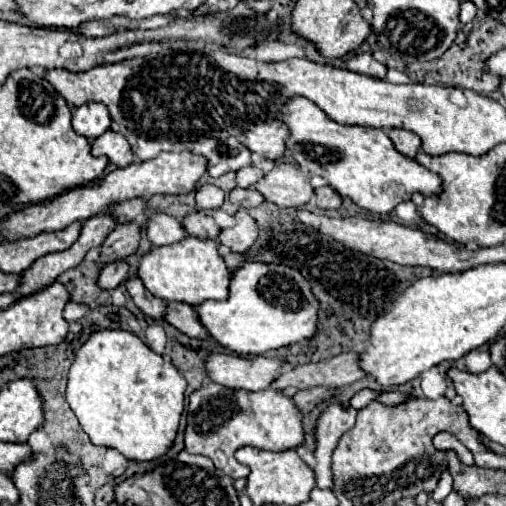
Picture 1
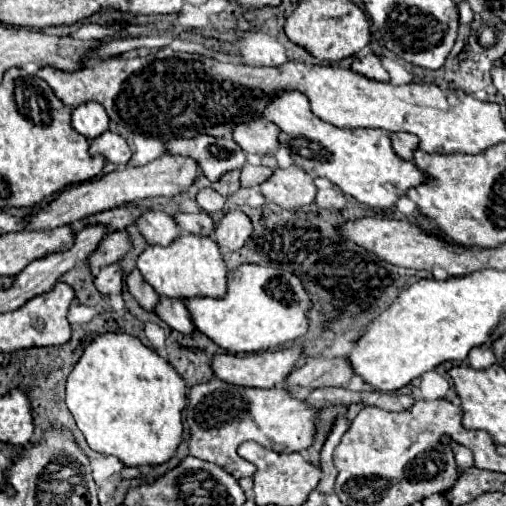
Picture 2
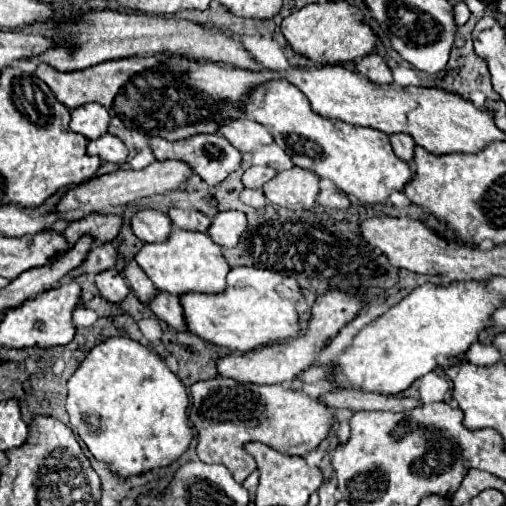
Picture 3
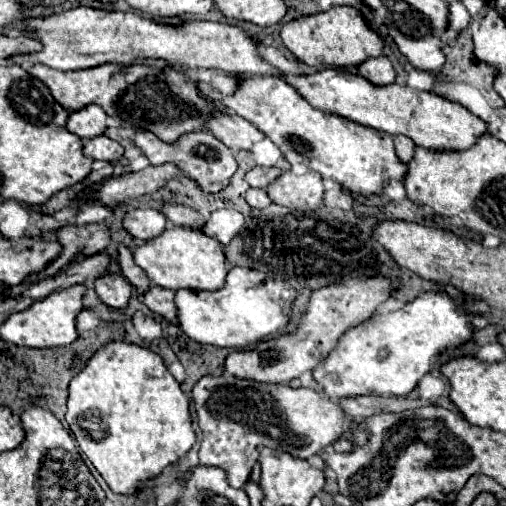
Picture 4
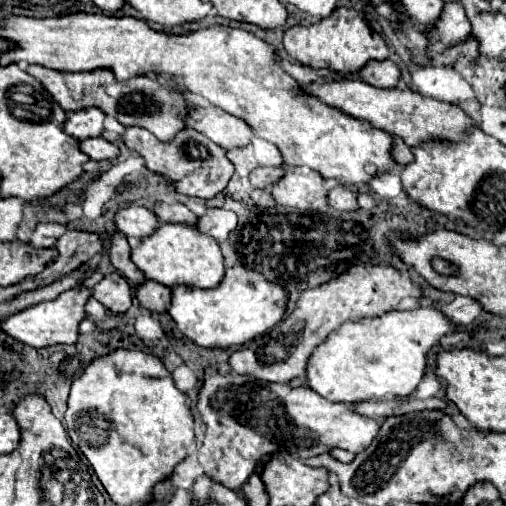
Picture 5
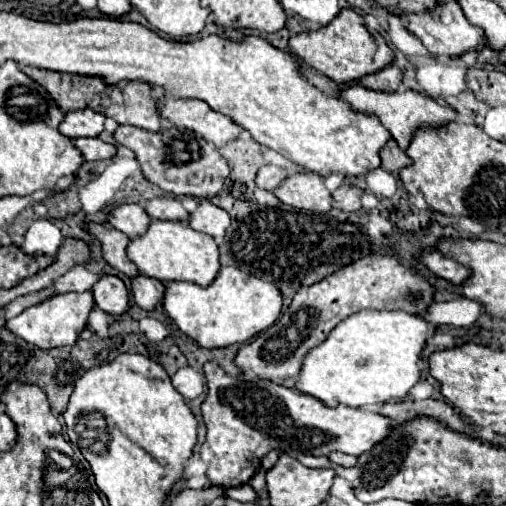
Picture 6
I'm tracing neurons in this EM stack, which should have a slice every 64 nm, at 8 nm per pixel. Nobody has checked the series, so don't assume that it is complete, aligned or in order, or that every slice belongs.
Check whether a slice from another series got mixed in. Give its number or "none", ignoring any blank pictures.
none

